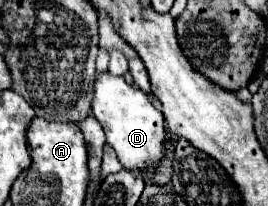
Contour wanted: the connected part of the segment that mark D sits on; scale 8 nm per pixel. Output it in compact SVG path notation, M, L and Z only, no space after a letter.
M99 72L95 76L91 112L105 130L107 144L113 146L119 162L123 162L123 168L129 172L143 170L143 166L153 166L153 162L163 158L165 116L151 104L145 92L127 84L123 76L113 76L111 72Z

